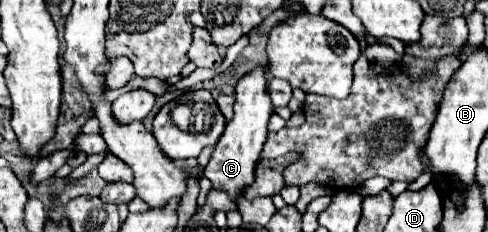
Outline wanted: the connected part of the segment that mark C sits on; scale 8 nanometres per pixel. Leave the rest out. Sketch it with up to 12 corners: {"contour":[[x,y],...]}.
{"contour":[[267,67],[235,85],[235,117],[203,175],[235,201],[253,183],[273,105]]}

